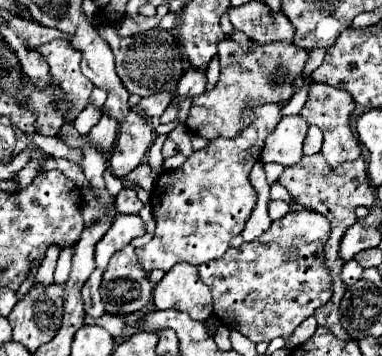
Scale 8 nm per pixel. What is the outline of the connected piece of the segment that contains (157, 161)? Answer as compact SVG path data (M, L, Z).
M167 136L163 138L155 138L151 150L149 150L149 164L153 170L161 170L161 164L163 164L163 158L161 158L161 148L163 148L163 142L167 140Z

